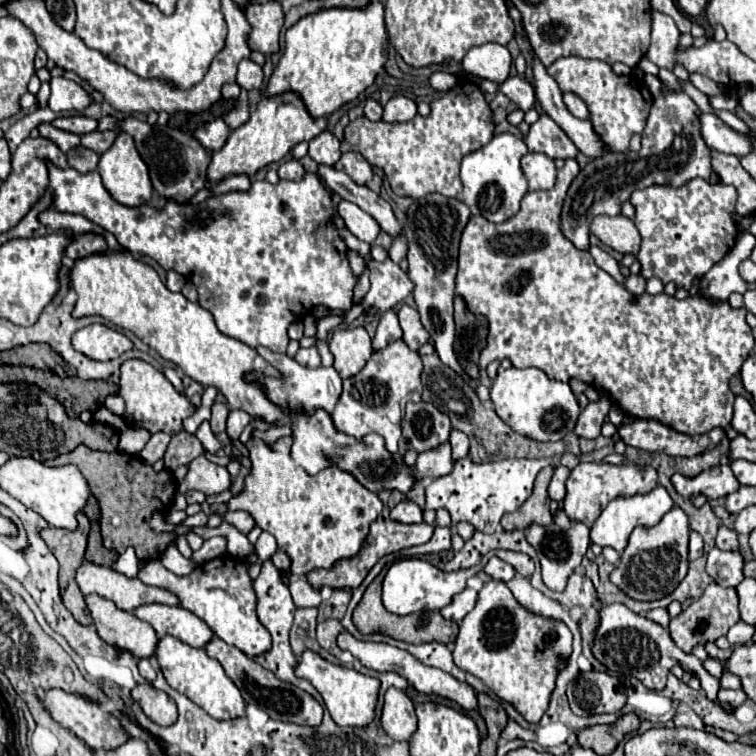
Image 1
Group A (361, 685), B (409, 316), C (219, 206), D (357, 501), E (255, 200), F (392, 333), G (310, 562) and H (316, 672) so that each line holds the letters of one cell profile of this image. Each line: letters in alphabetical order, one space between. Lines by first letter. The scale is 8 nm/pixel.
A H
B
C E
D G
F

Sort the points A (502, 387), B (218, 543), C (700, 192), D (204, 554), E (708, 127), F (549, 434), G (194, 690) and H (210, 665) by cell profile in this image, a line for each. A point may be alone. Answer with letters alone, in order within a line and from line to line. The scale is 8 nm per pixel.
A F
B D
C
E
G H

